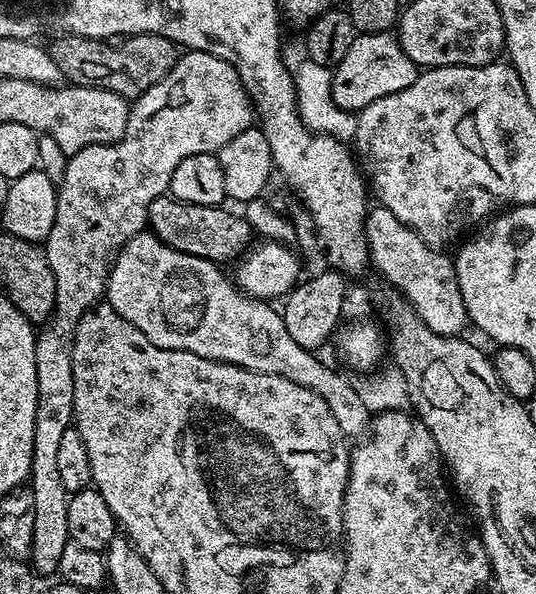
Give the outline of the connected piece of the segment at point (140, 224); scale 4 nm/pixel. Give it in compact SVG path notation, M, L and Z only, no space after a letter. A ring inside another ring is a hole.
M184 50L176 58L173 69L157 81L146 93L130 104L131 112L127 128L115 143L94 143L74 152L68 158L67 168L57 183L57 217L53 217L53 229L49 233L45 250L49 269L53 269L56 285L55 304L51 316L38 328L35 336L35 360L37 361L37 421L33 425L33 453L31 454L31 478L33 493L33 545L29 566L36 576L52 575L59 570L61 552L69 542L69 492L61 485L57 469L57 448L62 435L72 430L73 409L73 357L71 346L77 333L77 325L89 308L104 298L107 290L107 274L111 271L113 256L134 235L144 234L147 227L149 205L157 197L171 189L173 169L197 153L216 154L237 133L252 126L253 108L247 90L237 77L237 69L213 53Z

